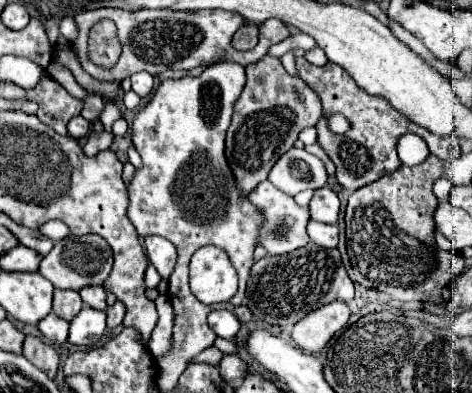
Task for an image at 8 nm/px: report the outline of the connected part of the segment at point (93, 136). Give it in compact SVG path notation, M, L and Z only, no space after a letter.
M104 131L104 133L90 133L88 135L88 141L82 145L82 151L88 155L88 157L94 157L94 155L98 155L100 151L106 151L108 147L110 147L110 143L112 143L112 135L108 133L108 131Z

